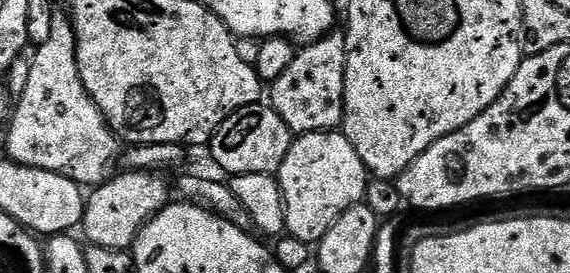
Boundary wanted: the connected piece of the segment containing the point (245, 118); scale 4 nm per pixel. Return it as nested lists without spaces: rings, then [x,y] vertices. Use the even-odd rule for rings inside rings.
[[[256,104],[241,108],[227,117],[212,136],[209,151],[211,150],[212,160],[227,176],[249,172],[278,175],[292,141],[293,135],[285,120],[281,120],[281,116],[277,116],[270,105]]]

